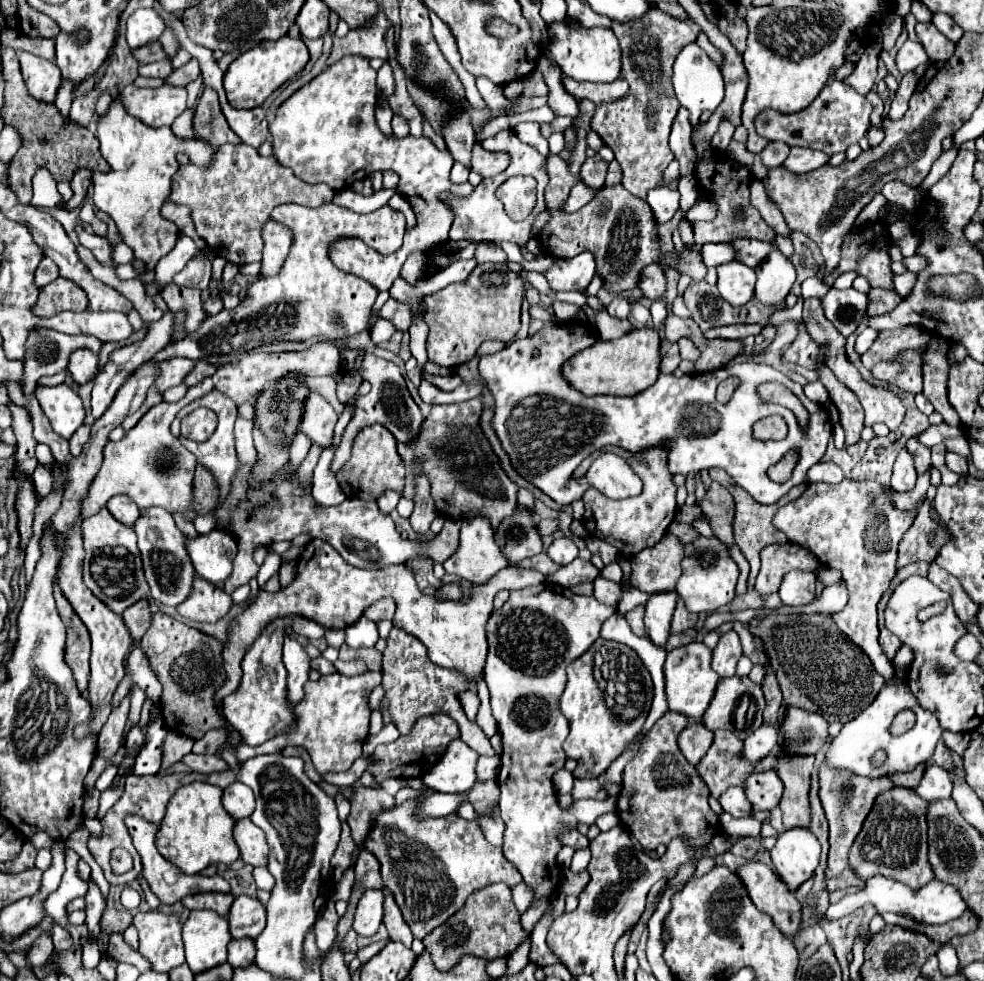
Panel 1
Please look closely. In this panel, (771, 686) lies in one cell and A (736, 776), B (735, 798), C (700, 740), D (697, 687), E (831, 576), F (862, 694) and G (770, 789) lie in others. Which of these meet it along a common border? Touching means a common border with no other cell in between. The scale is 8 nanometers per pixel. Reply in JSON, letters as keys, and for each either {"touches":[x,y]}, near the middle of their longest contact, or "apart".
{"A":"apart","B":"apart","C":"apart","D":"apart","E":"apart","F":{"touches":[777,679]},"G":"apart"}

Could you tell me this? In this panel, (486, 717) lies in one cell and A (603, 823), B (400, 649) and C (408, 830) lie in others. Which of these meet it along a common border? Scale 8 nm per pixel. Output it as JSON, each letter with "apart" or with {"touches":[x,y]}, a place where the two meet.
{"A":"apart","B":{"touches":[481,730]},"C":"apart"}

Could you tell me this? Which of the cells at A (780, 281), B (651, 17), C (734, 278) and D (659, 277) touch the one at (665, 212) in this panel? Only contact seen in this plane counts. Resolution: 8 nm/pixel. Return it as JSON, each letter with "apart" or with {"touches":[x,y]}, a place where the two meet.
{"A":"apart","B":{"touches":[650,189]},"C":"apart","D":"apart"}

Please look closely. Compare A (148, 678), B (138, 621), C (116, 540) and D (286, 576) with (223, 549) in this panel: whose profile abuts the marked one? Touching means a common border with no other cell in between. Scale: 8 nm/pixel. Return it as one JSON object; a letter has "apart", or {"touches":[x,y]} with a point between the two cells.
{"A":"apart","B":"apart","C":"apart","D":"apart"}

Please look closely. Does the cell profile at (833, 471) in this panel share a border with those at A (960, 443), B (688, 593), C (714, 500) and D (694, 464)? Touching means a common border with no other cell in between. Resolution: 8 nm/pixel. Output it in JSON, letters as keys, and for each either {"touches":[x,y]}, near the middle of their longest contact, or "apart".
{"A":"apart","B":"apart","C":"apart","D":{"touches":[809,468]}}

